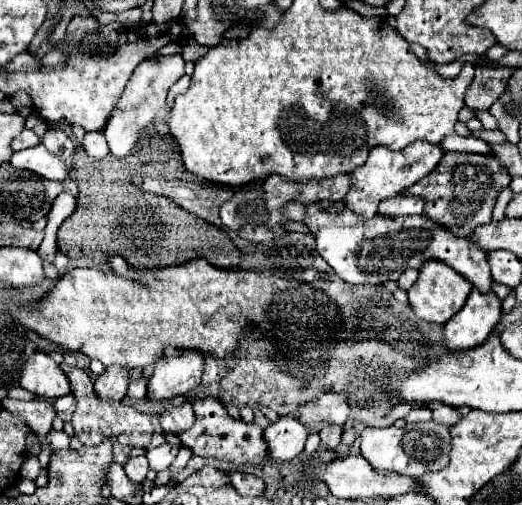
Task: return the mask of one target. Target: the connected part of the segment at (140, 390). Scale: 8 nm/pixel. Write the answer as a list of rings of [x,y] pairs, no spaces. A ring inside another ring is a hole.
[[[142,377],[142,379],[138,379],[138,381],[132,381],[132,383],[128,385],[128,397],[132,397],[132,399],[142,399],[142,397],[146,397],[146,385],[148,385],[148,379],[146,379],[146,377]]]

